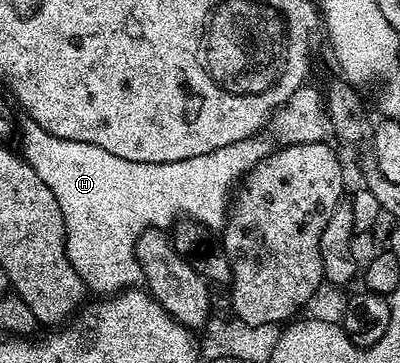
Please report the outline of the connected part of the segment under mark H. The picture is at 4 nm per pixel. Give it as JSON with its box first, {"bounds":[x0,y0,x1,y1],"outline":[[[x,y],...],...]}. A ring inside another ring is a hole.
{"bounds":[17,118,273,294],"outline":[[[23,118],[20,124],[18,121],[17,132],[23,135],[23,159],[29,166],[33,166],[33,170],[37,170],[37,178],[41,178],[41,182],[53,190],[53,198],[57,198],[57,206],[61,206],[61,218],[65,218],[69,262],[83,279],[84,285],[90,291],[92,288],[99,292],[95,294],[131,290],[142,281],[143,271],[135,256],[135,243],[147,229],[170,229],[184,214],[208,226],[214,225],[214,220],[222,221],[229,204],[229,189],[273,151],[273,144],[253,135],[248,140],[221,146],[213,150],[213,154],[197,154],[197,158],[185,158],[172,164],[146,164],[117,158],[117,154],[109,154],[109,150],[89,142],[57,138],[29,118]]]}

